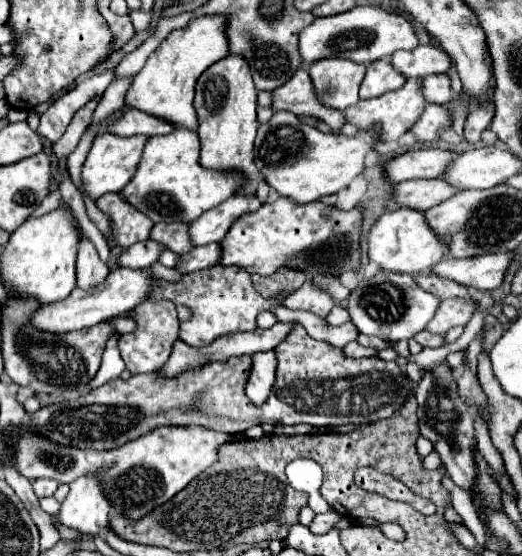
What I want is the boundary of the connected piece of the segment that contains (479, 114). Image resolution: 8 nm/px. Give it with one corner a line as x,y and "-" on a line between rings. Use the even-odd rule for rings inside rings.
486,105
486,109
476,109
468,115
466,125
464,125
464,139
472,143
480,141
480,133
488,127
488,123
492,121
492,113
494,113
494,105

